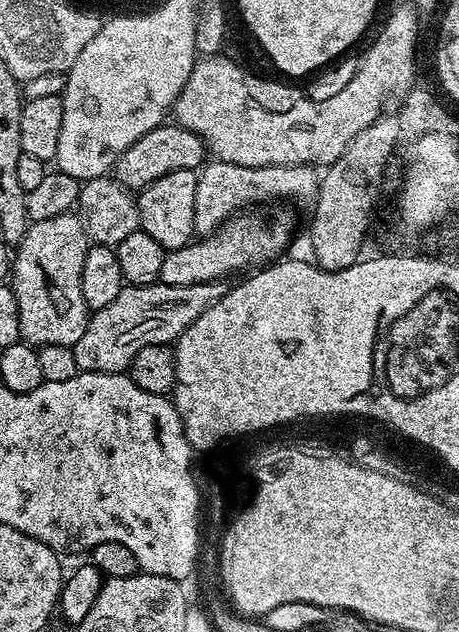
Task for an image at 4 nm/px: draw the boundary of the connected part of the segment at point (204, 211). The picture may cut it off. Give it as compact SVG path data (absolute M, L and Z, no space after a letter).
M209 159L199 169L194 190L194 226L197 233L211 234L237 210L249 207L251 200L264 202L311 201L320 189L320 176L310 164L279 164L278 166L238 166L234 162Z

